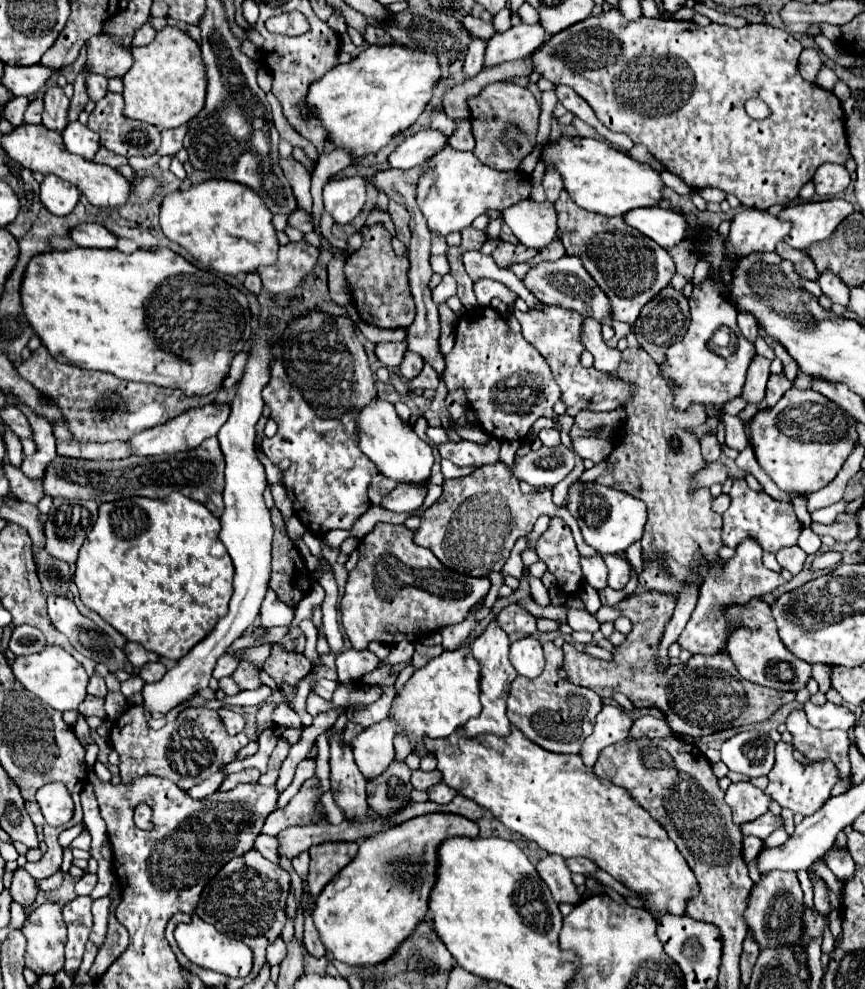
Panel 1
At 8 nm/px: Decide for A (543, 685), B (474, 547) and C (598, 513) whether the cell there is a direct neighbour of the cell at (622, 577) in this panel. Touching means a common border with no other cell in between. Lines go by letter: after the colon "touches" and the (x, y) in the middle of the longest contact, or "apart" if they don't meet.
A: apart
B: apart
C: touches (610, 554)

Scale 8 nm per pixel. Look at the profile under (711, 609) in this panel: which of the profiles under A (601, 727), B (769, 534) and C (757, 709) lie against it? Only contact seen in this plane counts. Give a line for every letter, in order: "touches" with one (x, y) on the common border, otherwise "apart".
A: apart
B: touches (754, 540)
C: touches (706, 653)

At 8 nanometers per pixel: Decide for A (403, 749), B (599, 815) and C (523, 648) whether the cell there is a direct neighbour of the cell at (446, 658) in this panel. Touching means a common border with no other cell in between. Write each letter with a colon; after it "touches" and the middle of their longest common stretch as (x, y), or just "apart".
A: touches (407, 737)
B: touches (440, 737)
C: apart

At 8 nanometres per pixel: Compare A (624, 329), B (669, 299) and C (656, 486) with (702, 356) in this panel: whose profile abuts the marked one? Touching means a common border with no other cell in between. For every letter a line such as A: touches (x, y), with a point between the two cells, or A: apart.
A: apart
B: touches (682, 337)
C: touches (674, 395)

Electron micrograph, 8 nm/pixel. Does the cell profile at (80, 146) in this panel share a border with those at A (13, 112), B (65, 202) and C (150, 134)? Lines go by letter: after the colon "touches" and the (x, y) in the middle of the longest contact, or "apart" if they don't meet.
A: apart
B: apart
C: touches (95, 133)

